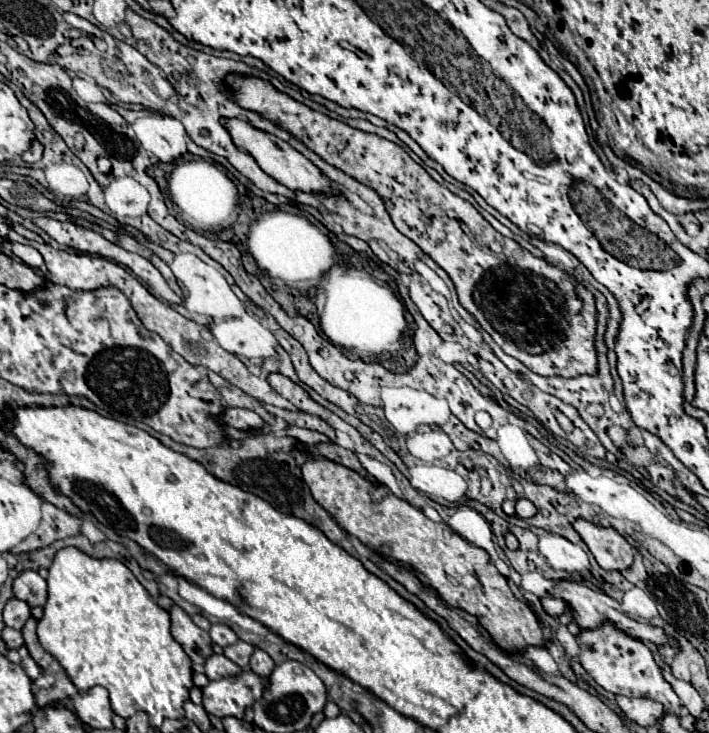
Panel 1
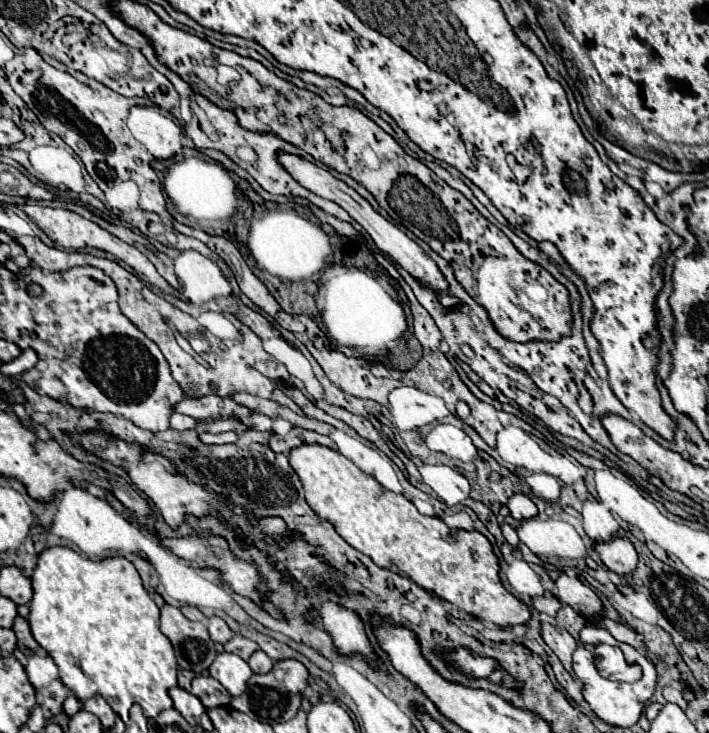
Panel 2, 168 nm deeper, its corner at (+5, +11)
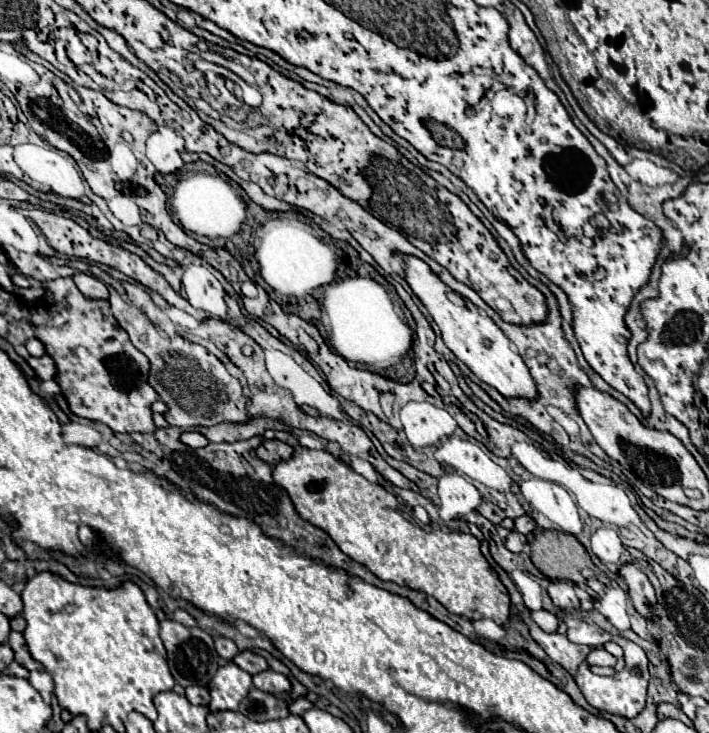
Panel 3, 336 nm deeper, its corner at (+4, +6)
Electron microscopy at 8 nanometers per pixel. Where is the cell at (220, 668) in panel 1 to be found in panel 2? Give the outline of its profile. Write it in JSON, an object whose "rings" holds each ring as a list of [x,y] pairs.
{"rings":[[[221,652],[215,656],[213,664],[209,666],[209,674],[219,680],[231,698],[241,696],[247,688],[247,680],[251,678],[251,668],[245,660],[241,660],[237,654]]]}

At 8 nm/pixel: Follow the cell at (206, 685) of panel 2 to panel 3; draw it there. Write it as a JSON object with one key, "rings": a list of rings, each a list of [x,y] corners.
{"rings":[[[190,685],[186,687],[186,697],[192,705],[208,705],[210,703],[210,693],[202,685]]]}

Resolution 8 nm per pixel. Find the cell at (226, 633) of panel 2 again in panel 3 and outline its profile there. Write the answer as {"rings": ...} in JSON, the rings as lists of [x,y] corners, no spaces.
{"rings":[[[218,637],[214,643],[216,643],[216,651],[218,651],[218,655],[220,655],[222,659],[232,661],[232,659],[238,655],[238,647],[234,645],[234,641],[224,639],[224,637]]]}

